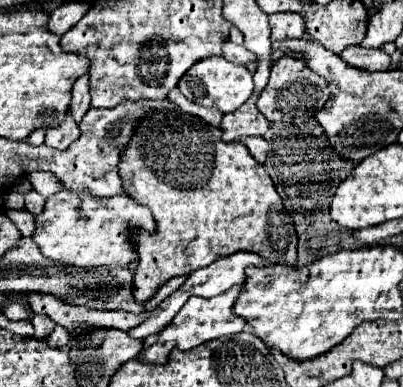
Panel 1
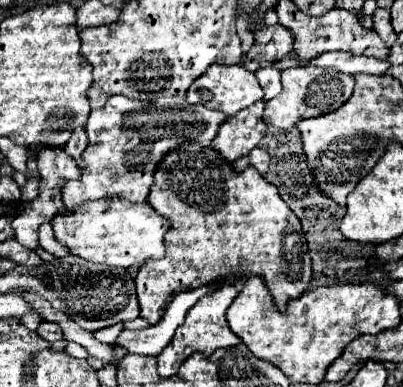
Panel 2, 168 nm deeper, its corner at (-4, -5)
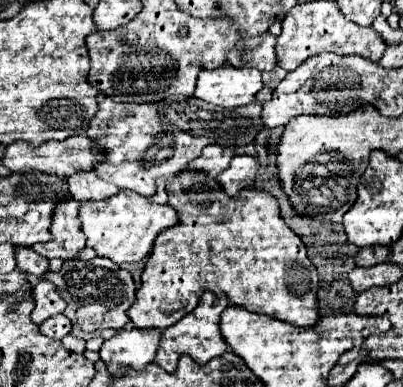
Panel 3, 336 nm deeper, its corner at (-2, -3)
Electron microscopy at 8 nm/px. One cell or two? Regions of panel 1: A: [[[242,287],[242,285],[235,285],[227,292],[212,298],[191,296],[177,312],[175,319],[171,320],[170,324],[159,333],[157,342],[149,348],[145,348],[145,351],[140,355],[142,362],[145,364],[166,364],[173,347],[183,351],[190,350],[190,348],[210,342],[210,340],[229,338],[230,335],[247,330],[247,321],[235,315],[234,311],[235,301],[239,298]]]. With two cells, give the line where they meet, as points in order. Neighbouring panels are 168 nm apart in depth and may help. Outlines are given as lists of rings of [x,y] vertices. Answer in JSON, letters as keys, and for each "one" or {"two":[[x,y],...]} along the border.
{"A":"one"}

